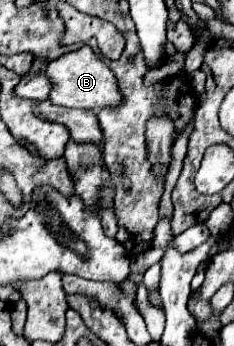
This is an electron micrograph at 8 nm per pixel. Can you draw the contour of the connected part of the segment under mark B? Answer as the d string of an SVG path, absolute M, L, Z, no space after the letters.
M82 46L80 50L70 52L58 60L46 64L42 74L46 74L54 82L54 88L50 92L50 102L54 102L58 106L92 110L94 114L98 114L102 108L118 106L124 100L114 72L92 52L90 46Z

